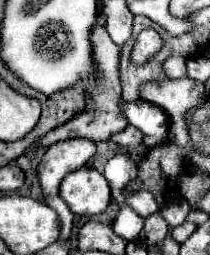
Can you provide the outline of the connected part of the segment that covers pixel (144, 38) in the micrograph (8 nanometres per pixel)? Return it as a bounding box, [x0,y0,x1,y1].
[130,29,164,67]

